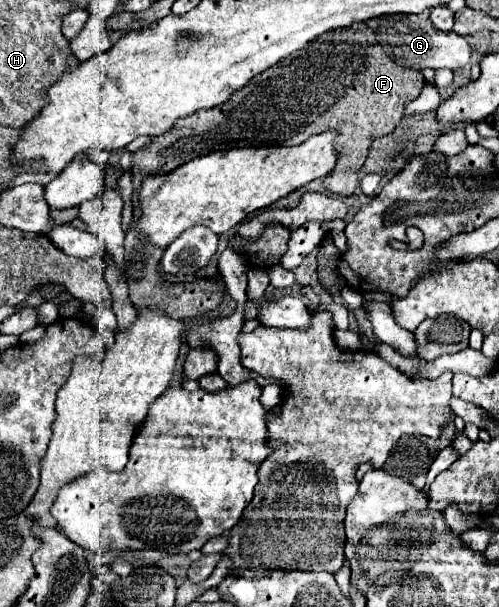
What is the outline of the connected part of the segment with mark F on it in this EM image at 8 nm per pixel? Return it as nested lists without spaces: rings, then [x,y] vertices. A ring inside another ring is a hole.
[[[366,23],[324,33],[308,49],[292,53],[280,65],[272,65],[268,73],[254,77],[240,93],[232,93],[220,109],[208,109],[176,121],[168,133],[154,137],[150,147],[138,151],[132,161],[134,221],[140,221],[142,215],[140,187],[146,175],[170,173],[178,165],[212,151],[304,143],[306,137],[328,129],[340,133],[340,157],[334,171],[324,179],[324,187],[338,195],[352,195],[358,187],[358,169],[366,161],[368,147],[374,139],[396,129],[404,117],[406,103],[418,99],[424,83],[426,79],[420,71],[400,69],[384,53]]]

